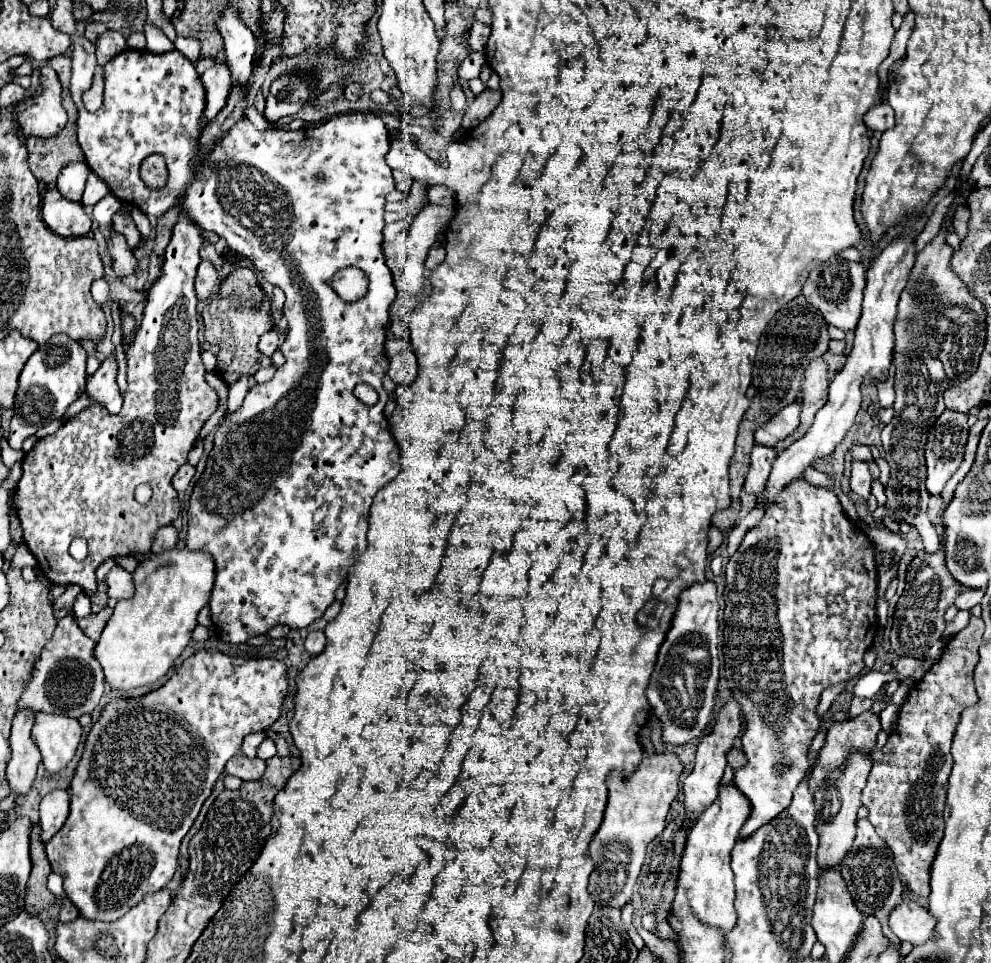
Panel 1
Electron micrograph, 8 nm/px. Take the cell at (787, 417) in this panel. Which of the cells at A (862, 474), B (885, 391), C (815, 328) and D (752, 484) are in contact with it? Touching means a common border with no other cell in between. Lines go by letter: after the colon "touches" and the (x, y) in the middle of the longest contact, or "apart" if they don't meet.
A: apart
B: apart
C: touches (771, 418)
D: touches (764, 444)

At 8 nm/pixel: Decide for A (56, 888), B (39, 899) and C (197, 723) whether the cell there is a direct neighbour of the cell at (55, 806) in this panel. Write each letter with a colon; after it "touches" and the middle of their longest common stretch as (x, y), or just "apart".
A: apart
B: touches (40, 833)
C: touches (65, 820)

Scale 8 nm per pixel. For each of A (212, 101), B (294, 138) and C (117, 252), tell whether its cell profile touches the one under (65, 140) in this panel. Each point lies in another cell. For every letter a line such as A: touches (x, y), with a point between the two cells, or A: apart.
A: apart
B: touches (78, 143)
C: apart

